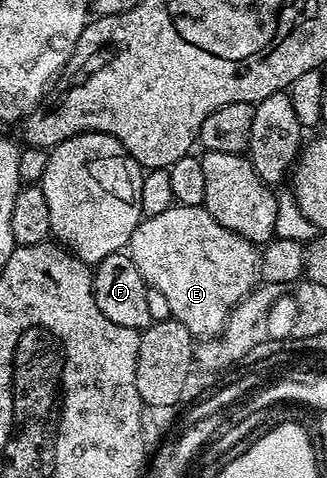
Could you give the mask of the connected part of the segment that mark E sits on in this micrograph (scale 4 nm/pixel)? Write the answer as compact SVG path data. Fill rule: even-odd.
M175 203L164 214L147 216L136 226L128 245L128 255L136 262L136 270L146 279L147 285L164 294L171 317L183 323L194 338L214 338L226 326L231 312L254 291L259 283L259 249L240 234L220 226L205 206L184 206Z

